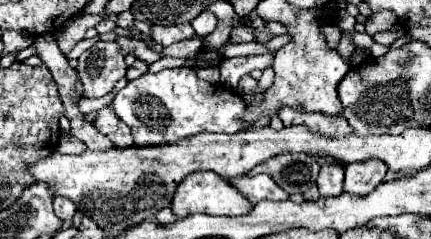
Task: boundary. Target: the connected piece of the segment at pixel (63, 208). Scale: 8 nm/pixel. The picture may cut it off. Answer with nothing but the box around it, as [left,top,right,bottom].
[54,196,76,220]

